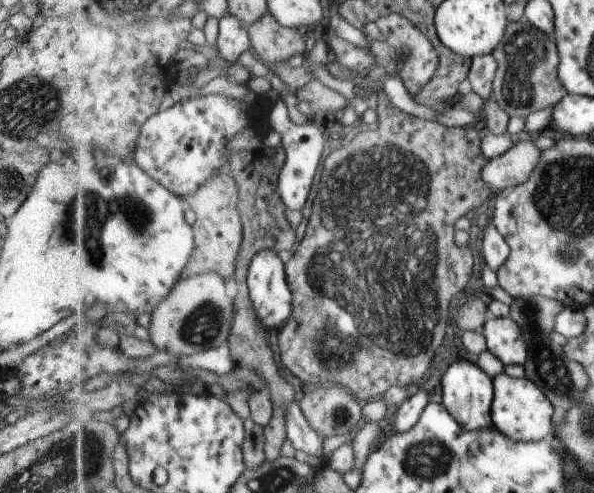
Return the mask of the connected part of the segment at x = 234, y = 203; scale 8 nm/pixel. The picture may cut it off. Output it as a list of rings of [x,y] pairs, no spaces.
[[[230,171],[222,172],[208,180],[194,195],[186,197],[185,202],[196,213],[196,225],[192,225],[196,249],[176,284],[192,276],[216,272],[230,282],[230,288],[236,291],[239,257],[245,238],[245,223],[240,215],[238,181],[234,179],[234,175]]]

